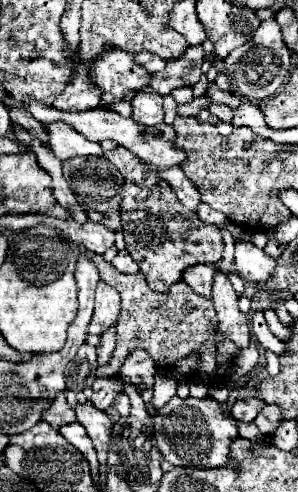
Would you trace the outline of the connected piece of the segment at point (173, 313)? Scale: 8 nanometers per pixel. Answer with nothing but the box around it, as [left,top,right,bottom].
[80,246,238,386]

